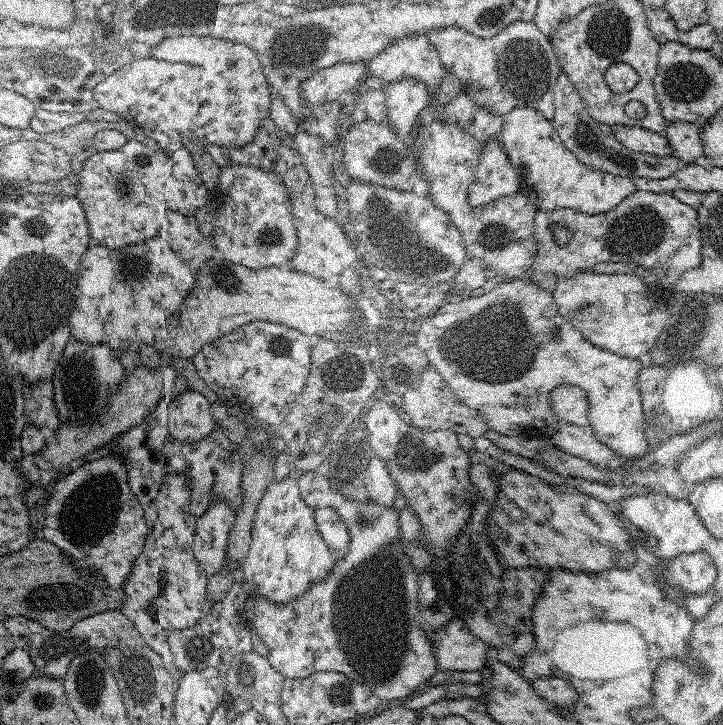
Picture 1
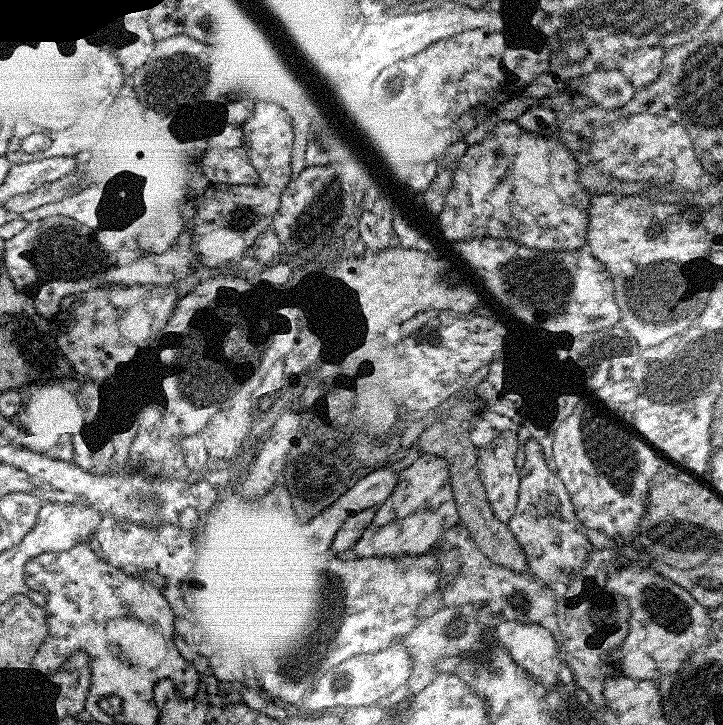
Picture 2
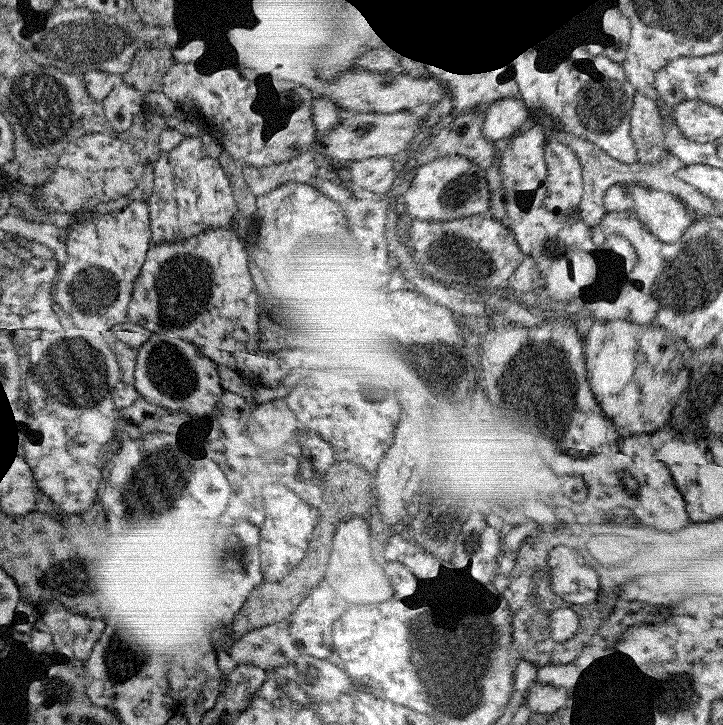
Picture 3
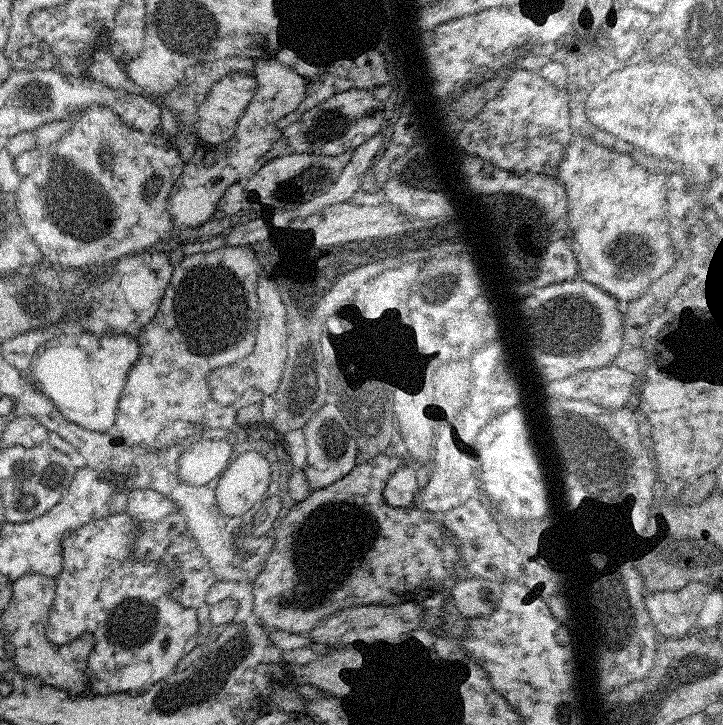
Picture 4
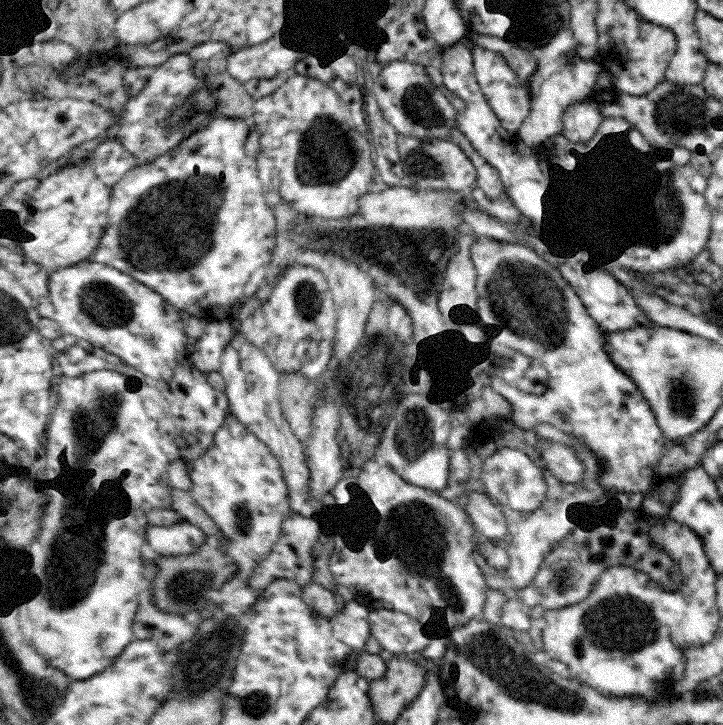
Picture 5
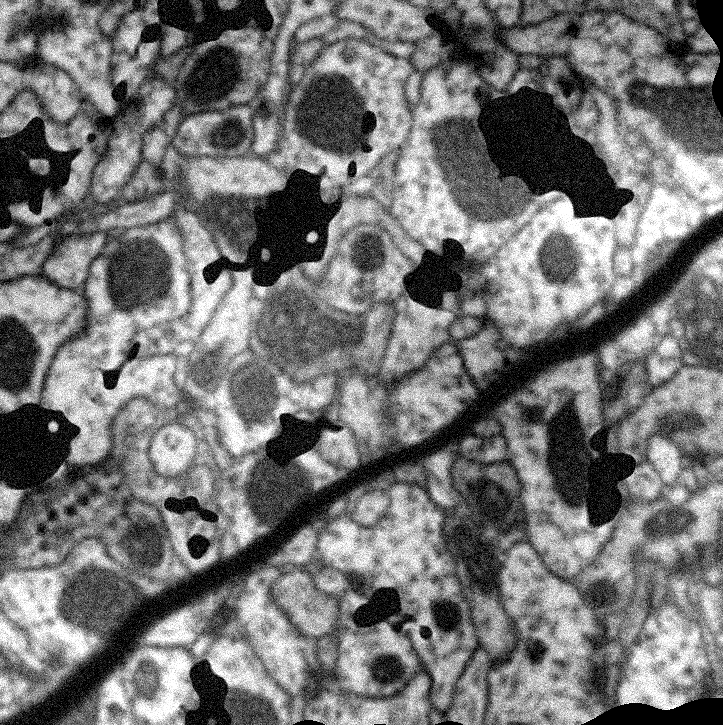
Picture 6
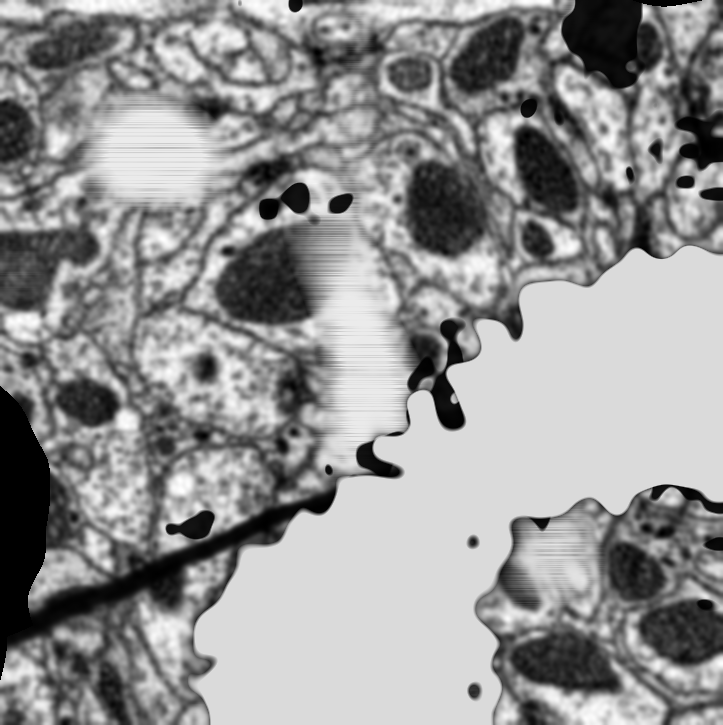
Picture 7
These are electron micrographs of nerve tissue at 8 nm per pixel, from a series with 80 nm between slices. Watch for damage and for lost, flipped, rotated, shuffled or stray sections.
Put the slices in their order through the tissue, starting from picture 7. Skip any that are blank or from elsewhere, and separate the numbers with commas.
7, 6, 5, 4, 3, 2, 1

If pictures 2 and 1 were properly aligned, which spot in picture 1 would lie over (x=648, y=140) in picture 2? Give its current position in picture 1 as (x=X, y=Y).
(x=21, y=160)

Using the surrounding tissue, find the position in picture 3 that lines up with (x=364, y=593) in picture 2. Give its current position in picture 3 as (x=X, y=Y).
(x=391, y=642)

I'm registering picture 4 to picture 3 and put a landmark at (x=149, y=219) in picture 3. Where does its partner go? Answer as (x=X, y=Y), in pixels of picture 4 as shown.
(x=571, y=160)

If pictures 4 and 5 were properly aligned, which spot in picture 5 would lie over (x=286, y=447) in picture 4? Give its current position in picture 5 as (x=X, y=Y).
(x=466, y=437)

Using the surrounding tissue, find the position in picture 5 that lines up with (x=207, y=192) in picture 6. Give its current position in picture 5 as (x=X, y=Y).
(x=446, y=218)

